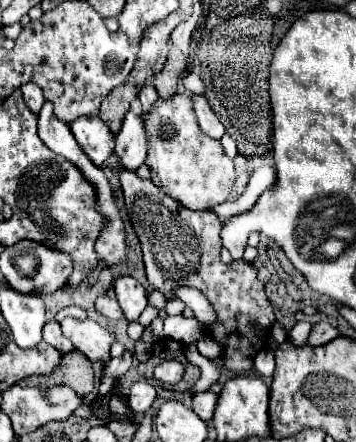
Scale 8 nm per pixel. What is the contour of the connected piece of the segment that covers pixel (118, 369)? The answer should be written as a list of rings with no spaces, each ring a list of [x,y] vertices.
[[[125,349],[125,353],[123,353],[121,357],[111,359],[109,365],[107,365],[107,369],[105,369],[103,381],[101,381],[101,385],[99,385],[99,395],[109,393],[109,391],[117,385],[117,379],[121,379],[121,377],[127,373],[127,369],[131,367],[131,363],[133,363],[133,355],[131,355],[131,351],[127,351],[127,349]]]

